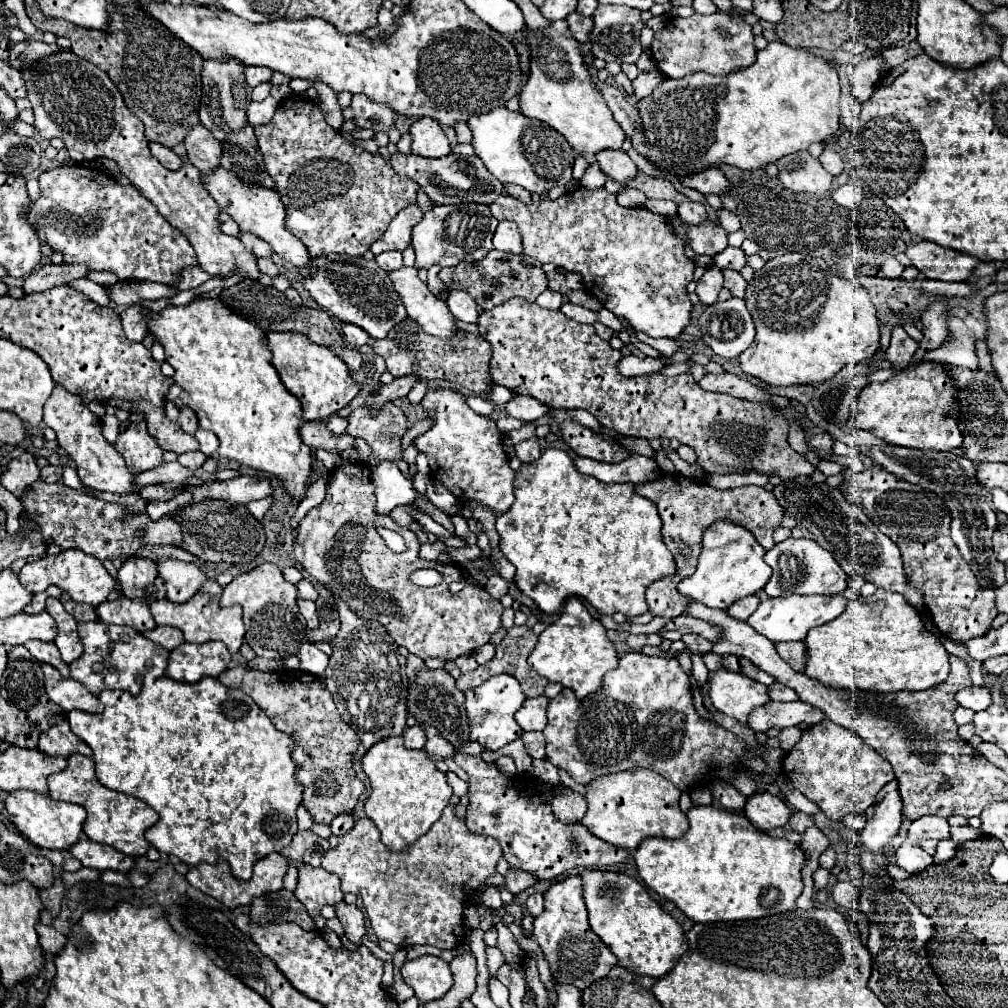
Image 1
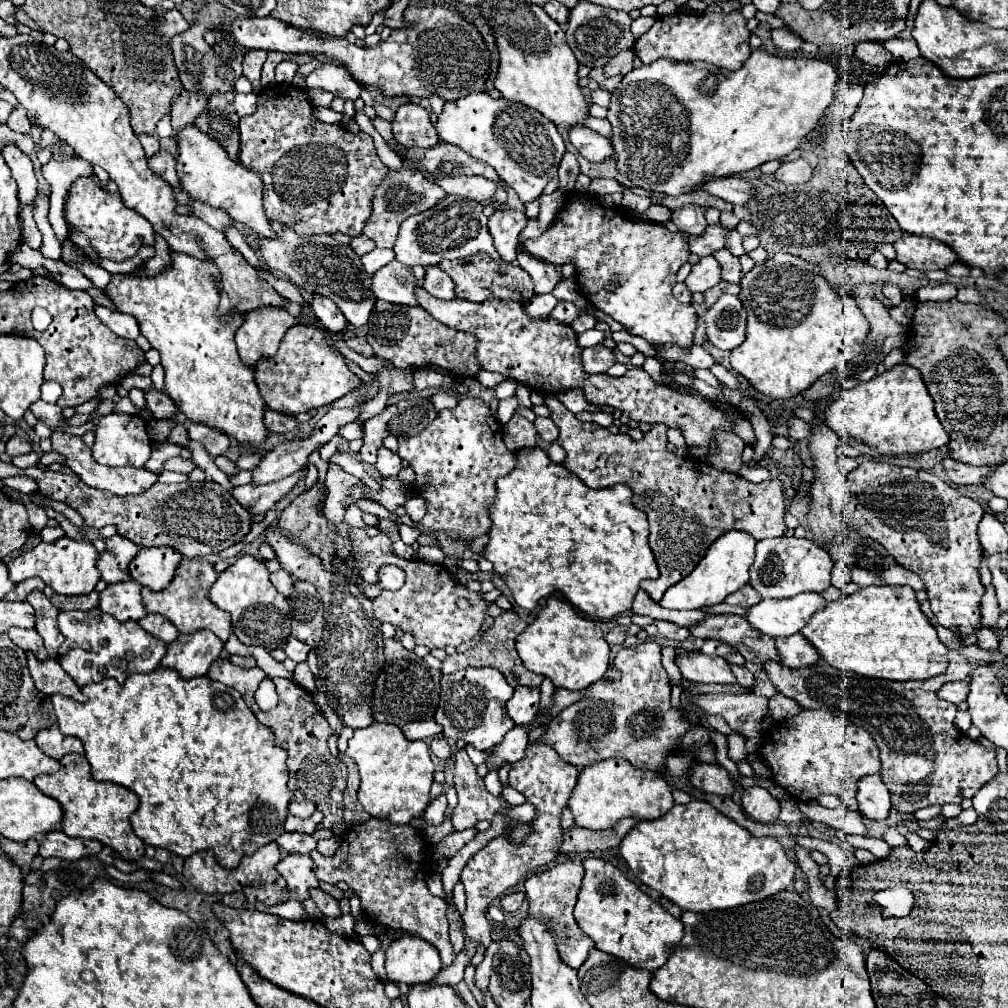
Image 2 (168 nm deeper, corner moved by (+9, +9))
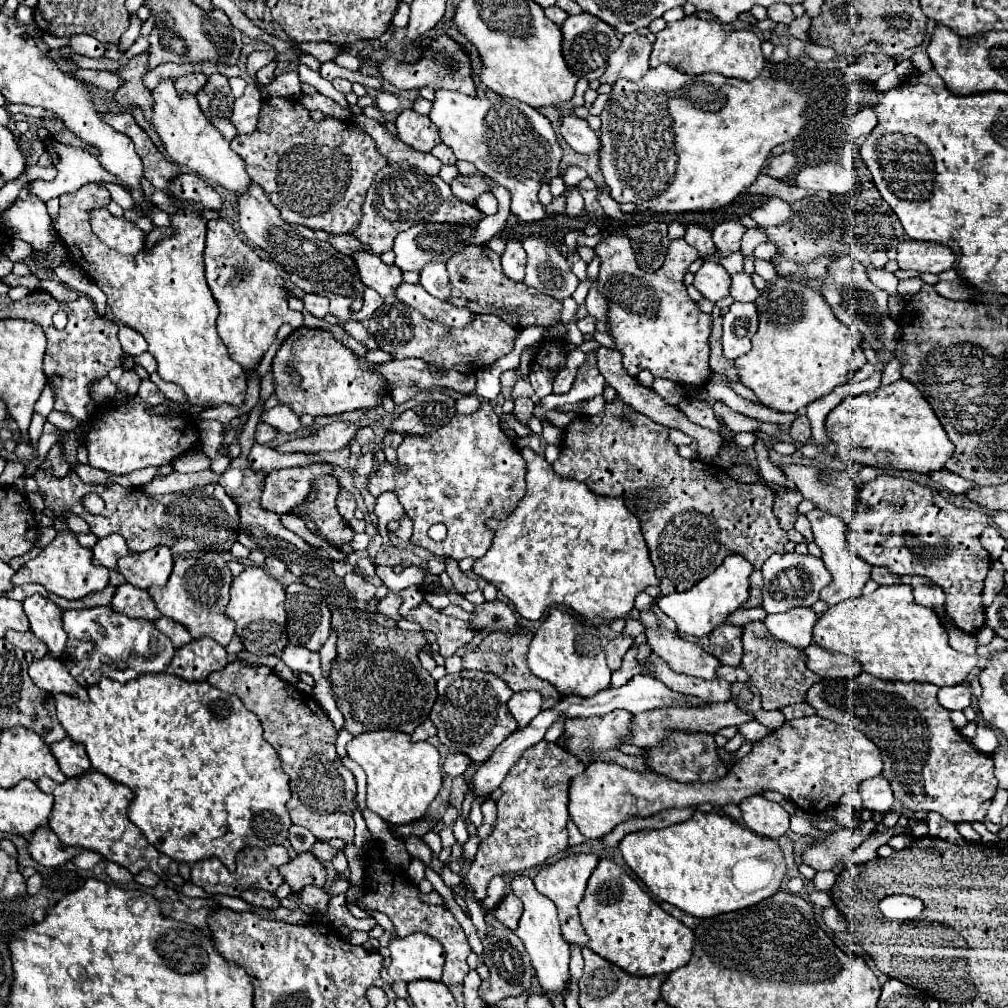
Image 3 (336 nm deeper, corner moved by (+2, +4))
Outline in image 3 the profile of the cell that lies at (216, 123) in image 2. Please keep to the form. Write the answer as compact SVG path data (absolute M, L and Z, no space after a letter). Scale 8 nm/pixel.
M212 74L204 86L204 90L196 96L202 112L206 118L222 132L226 140L236 138L236 128L230 122L232 116L232 106L234 106L234 96L228 84L228 78L222 74Z

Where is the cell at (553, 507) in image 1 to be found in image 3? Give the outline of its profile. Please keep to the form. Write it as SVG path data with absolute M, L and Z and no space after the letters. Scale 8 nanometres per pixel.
M528 448L520 450L520 454L528 464L528 490L508 518L492 518L486 522L486 526L496 532L494 542L490 550L474 562L472 570L492 582L526 620L540 620L546 608L554 604L568 606L584 618L604 616L606 622L626 618L634 608L636 594L646 586L658 586L640 520L628 512L624 498L592 494L582 482L556 476L552 464L548 464L542 454L536 454Z

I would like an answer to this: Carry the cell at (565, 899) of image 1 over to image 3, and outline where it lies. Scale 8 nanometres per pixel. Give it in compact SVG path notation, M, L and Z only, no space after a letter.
M576 854L576 856L570 856L566 860L560 860L552 866L546 866L542 868L536 876L534 876L534 886L540 894L544 894L546 898L550 898L556 908L558 908L558 918L560 918L560 926L562 926L562 936L564 940L570 944L570 946L580 946L580 948L586 948L588 946L588 936L586 932L582 930L580 926L580 916L578 916L578 904L584 896L584 890L586 890L586 884L588 884L588 878L592 874L592 870L596 868L598 864L598 856L594 854Z

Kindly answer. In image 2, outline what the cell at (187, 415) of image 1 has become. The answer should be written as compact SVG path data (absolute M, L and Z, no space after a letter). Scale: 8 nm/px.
M145 389L145 401L147 401L147 407L151 409L151 413L157 417L157 419L165 419L169 415L175 413L175 405L173 401L169 399L169 395L157 391L157 389Z

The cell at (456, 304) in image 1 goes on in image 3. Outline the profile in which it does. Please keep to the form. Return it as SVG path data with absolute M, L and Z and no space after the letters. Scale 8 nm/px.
M430 262L428 266L424 266L424 270L420 272L420 284L426 288L428 294L438 300L448 300L452 294L446 264L440 262Z

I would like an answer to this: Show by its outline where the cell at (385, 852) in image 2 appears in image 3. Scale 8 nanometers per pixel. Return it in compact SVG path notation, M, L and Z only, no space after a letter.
M374 842L374 846L364 852L364 862L366 862L366 870L364 870L366 892L358 900L358 906L364 910L378 910L378 912L386 914L392 920L392 924L396 926L398 936L410 936L414 932L424 932L424 934L430 934L432 938L436 938L446 950L446 966L444 966L442 982L446 986L462 984L464 976L470 972L470 968L466 964L466 958L470 954L470 944L466 940L462 926L452 916L452 912L444 906L432 906L432 904L422 902L418 886L414 882L410 882L404 872L396 874L388 868L388 864L384 860L382 842Z

